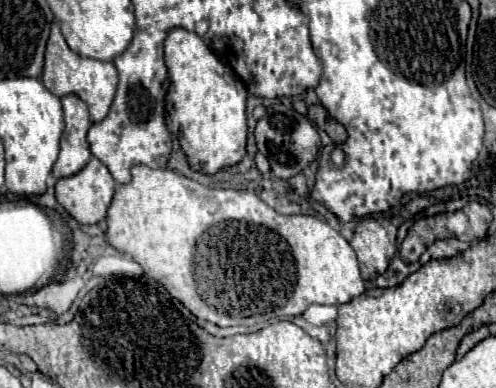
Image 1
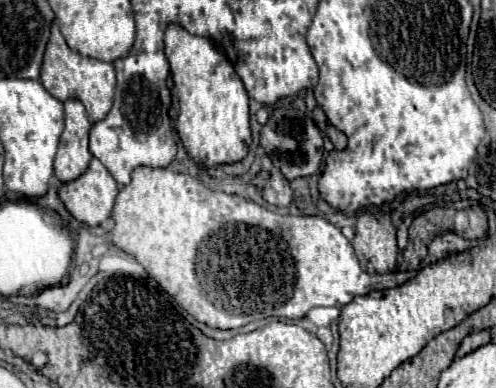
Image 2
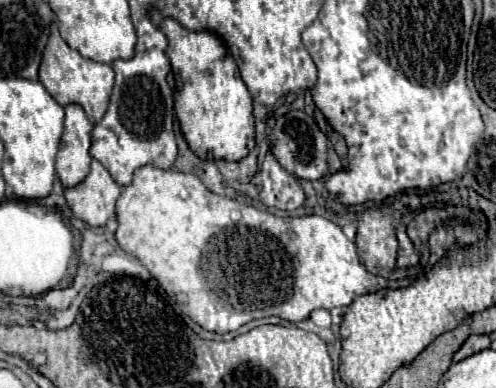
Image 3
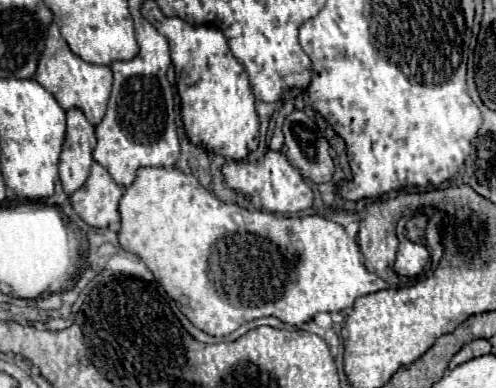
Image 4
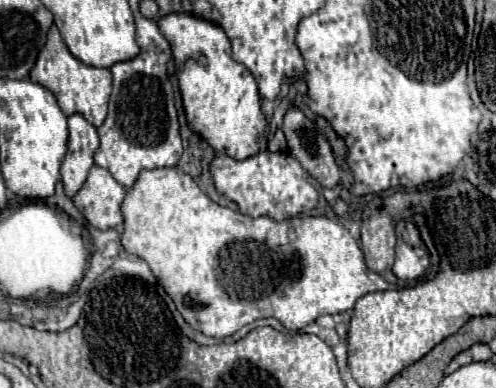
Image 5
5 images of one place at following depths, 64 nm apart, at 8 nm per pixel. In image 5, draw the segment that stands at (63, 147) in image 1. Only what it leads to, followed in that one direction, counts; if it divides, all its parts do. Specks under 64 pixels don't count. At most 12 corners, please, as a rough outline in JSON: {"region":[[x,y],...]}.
{"region":[[80,114],[68,118],[68,152],[60,168],[74,198],[94,166],[98,132]]}

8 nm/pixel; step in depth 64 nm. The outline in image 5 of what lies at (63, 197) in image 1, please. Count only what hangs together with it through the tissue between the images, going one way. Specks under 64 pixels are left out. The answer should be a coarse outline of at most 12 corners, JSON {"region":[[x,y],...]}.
{"region":[[92,166],[74,204],[94,228],[124,222],[124,186]]}

